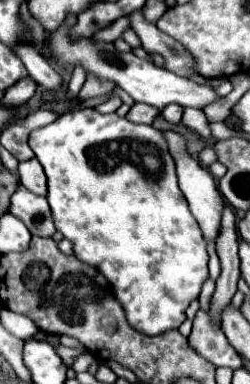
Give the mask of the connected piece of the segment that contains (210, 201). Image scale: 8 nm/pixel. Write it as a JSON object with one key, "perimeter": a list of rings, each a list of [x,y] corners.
{"perimeter":[[[163,130],[163,136],[165,136],[167,144],[169,144],[169,154],[171,154],[173,160],[175,160],[177,176],[179,176],[179,188],[181,188],[181,192],[185,194],[187,202],[189,202],[189,210],[191,210],[191,214],[195,216],[195,220],[197,220],[197,224],[199,224],[199,228],[201,228],[201,232],[203,232],[203,238],[215,244],[215,240],[217,240],[217,236],[219,236],[219,224],[221,224],[221,212],[223,212],[223,208],[225,208],[225,198],[221,196],[221,192],[219,192],[219,188],[217,188],[213,176],[209,174],[209,170],[203,168],[203,166],[199,164],[199,160],[193,160],[193,158],[189,156],[185,136],[179,134],[179,132],[175,132],[175,130]]]}

